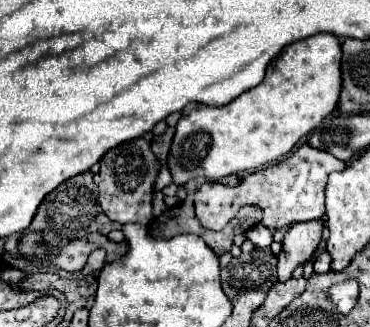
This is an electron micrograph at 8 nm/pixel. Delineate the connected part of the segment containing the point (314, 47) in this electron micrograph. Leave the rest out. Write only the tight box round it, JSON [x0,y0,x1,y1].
[168,33,342,185]

